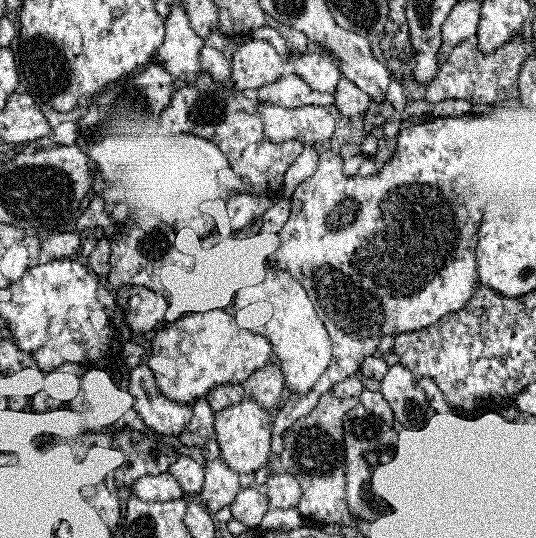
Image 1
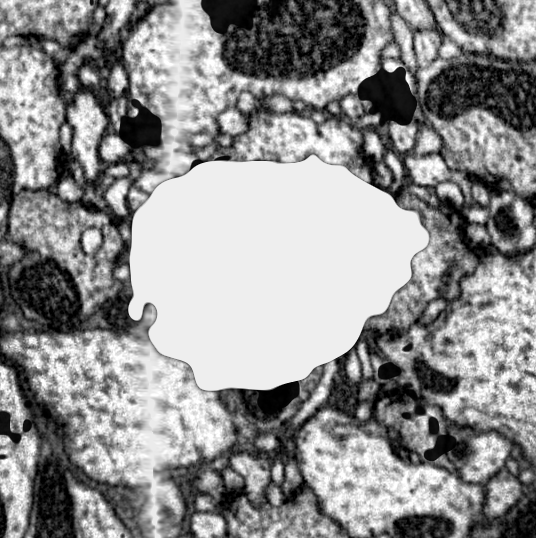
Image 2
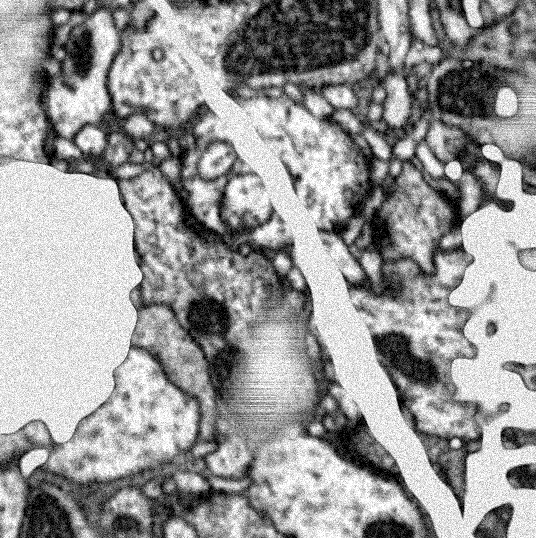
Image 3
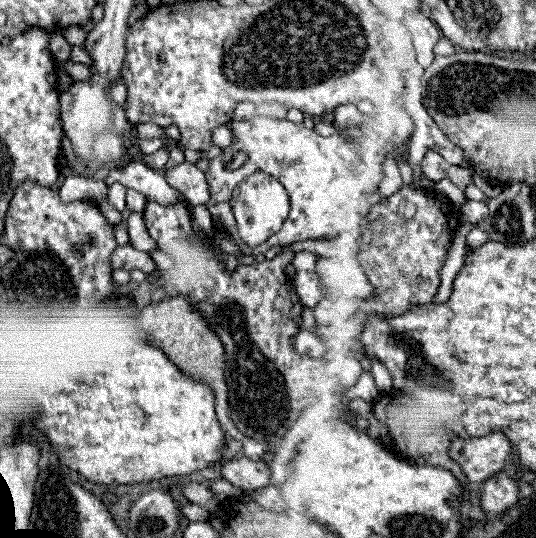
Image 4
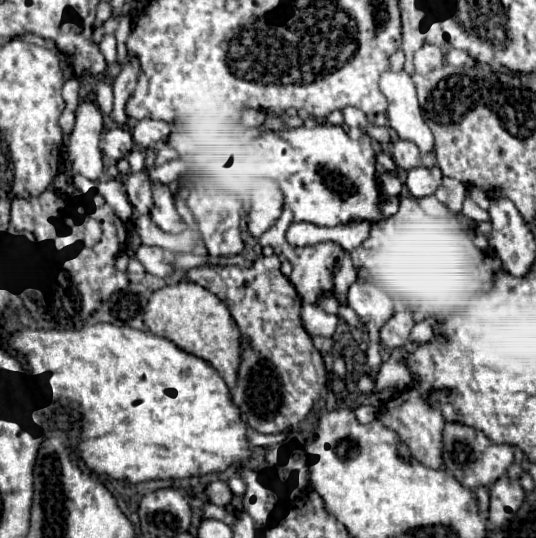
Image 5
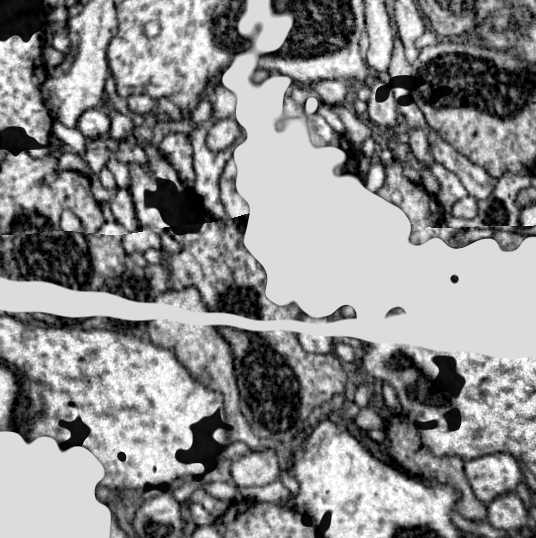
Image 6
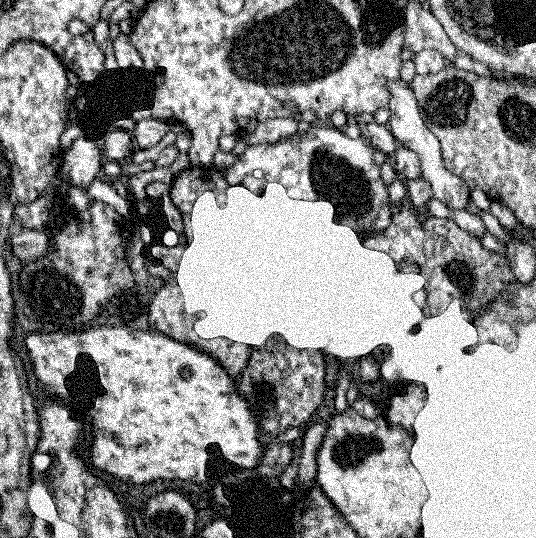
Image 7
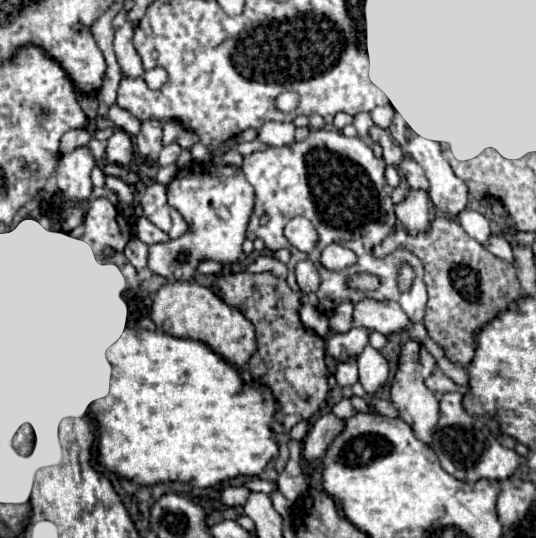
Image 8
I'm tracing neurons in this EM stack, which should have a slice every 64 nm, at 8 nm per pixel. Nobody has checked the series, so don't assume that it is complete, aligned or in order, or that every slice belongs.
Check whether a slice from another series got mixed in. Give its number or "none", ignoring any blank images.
1

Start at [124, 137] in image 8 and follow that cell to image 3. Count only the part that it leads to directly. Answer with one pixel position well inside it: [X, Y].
[91, 140]

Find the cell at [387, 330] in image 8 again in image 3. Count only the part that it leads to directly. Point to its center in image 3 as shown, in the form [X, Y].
[332, 244]

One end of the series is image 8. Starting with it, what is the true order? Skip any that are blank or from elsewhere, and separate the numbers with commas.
8, 7, 5, 2, 4, 6, 3

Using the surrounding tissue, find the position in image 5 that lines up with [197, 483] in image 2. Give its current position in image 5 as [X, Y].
[197, 489]

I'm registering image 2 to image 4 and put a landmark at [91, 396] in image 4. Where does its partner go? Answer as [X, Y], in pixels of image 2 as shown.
[92, 395]

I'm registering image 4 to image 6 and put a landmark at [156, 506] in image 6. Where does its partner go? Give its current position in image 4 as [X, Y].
[143, 500]

